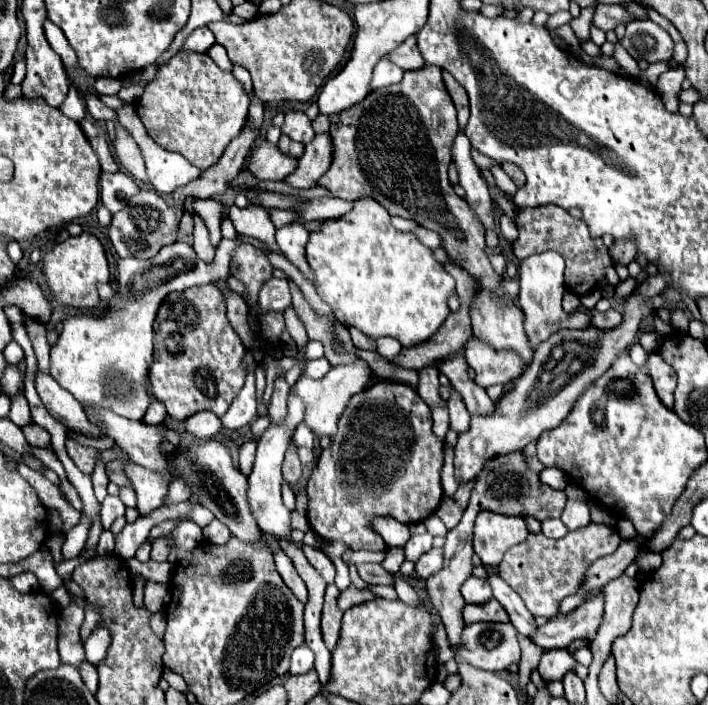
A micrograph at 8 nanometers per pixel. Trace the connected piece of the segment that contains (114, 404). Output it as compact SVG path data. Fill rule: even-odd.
M223 239L217 245L217 257L215 263L207 265L203 263L191 245L177 241L173 245L165 245L153 259L141 261L141 259L121 259L117 263L117 279L115 279L115 297L107 305L105 315L91 315L91 313L81 313L67 317L63 321L63 331L59 335L59 341L51 347L51 363L49 363L49 375L63 387L67 389L73 397L79 395L81 405L91 405L91 407L109 407L109 411L115 411L121 417L141 421L151 397L147 395L145 389L145 377L149 375L149 363L153 363L153 319L157 315L157 307L163 303L163 299L173 293L173 291L185 291L195 285L203 283L213 283L217 279L227 279L229 277L229 259L233 255L233 247L241 243L239 239Z

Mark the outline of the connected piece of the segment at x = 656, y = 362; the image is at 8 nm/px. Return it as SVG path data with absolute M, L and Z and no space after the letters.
M657 353L649 355L647 369L649 369L649 375L653 379L653 387L655 387L657 397L661 399L661 403L667 409L673 409L673 401L675 401L673 399L673 391L675 391L675 385L677 385L675 371Z

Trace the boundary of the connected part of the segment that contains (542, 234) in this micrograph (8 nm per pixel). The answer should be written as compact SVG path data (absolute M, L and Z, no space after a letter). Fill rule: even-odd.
M543 205L543 207L533 207L533 209L521 207L517 209L515 223L519 229L519 237L513 241L513 255L521 261L541 251L557 251L567 263L565 289L577 297L591 293L597 287L597 283L605 277L605 267L613 265L613 259L609 257L609 251L603 245L603 239L591 237L587 223L583 219L571 217L565 209L557 205Z

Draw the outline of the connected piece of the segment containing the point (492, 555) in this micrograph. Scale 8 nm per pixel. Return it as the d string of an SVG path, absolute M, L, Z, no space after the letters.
M481 511L475 519L473 547L483 565L497 567L511 545L525 541L529 529L523 517L501 515L493 511Z

